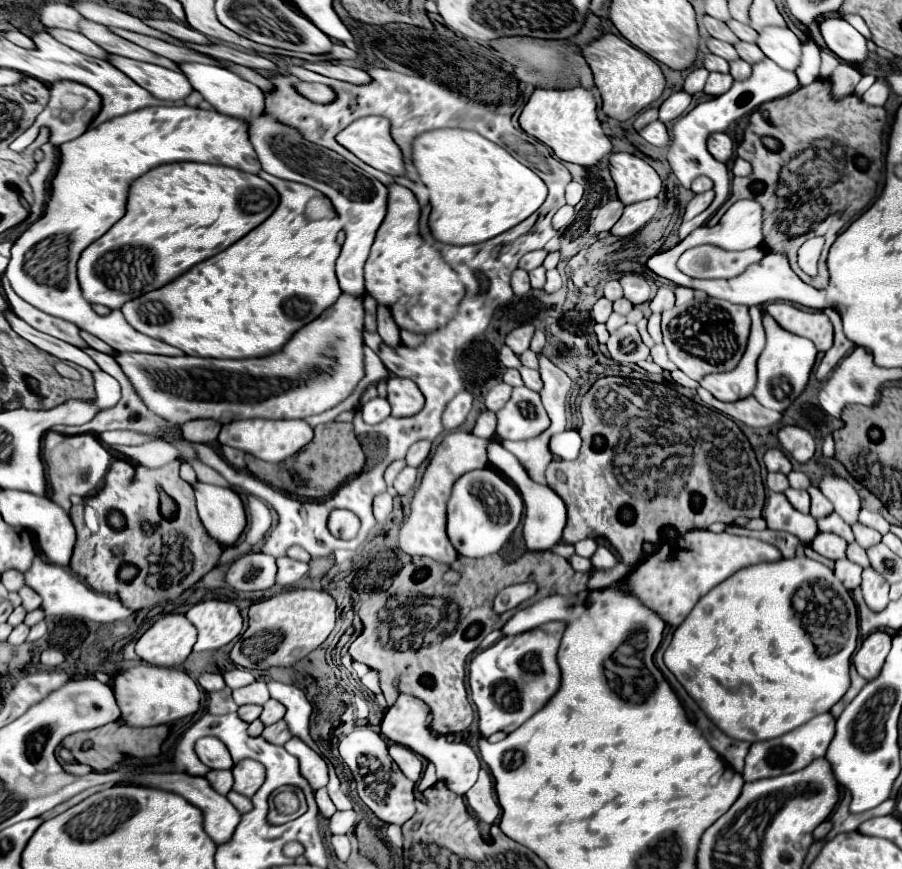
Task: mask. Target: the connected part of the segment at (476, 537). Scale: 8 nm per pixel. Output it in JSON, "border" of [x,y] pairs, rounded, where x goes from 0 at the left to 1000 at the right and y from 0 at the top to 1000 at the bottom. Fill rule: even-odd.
{"border":[[[545,539],[517,543],[501,562],[497,575],[497,619],[510,640],[537,642],[552,635],[576,603],[581,578],[576,566]]]}

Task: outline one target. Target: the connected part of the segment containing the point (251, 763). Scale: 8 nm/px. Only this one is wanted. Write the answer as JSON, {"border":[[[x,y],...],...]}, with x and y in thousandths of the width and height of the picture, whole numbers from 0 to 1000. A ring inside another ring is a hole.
{"border":[[[268,875],[257,884],[257,888],[259,888],[259,909],[277,918],[282,916],[282,911],[286,911],[286,907],[293,902],[295,895],[293,881],[284,875]]]}

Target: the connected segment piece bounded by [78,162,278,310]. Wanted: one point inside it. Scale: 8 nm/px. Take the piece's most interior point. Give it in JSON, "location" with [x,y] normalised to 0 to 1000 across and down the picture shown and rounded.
{"location":[196,247]}

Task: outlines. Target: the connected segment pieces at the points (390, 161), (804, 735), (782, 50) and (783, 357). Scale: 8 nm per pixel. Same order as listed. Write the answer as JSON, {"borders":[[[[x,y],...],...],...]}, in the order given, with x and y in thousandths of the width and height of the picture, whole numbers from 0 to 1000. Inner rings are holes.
{"borders":[[[[406,133],[392,138],[373,157],[375,166],[397,180],[404,189],[432,203],[448,200],[446,175],[432,157],[432,140],[424,133]]],[[[920,819],[909,822],[905,826],[900,826],[898,831],[885,835],[882,840],[863,847],[858,852],[847,852],[847,854],[836,854],[831,858],[831,865],[827,870],[827,884],[823,888],[827,900],[836,900],[840,895],[854,895],[854,893],[863,893],[863,891],[876,891],[882,886],[894,884],[898,877],[902,877],[905,872],[911,872],[925,849],[925,829],[927,824],[922,824]]],[[[851,30],[843,37],[838,51],[869,81],[882,81],[889,64],[889,48],[876,32]]],[[[850,359],[845,361],[845,372],[849,383],[849,400],[840,412],[840,444],[836,456],[845,467],[869,474],[896,444],[907,403],[897,390],[866,377]]]]}

